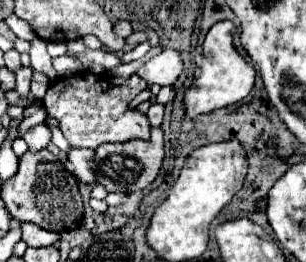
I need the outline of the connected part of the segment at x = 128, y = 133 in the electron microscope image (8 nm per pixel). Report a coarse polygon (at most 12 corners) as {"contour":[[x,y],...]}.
{"contour":[[81,73],[43,105],[75,147],[149,139],[147,83]]}

